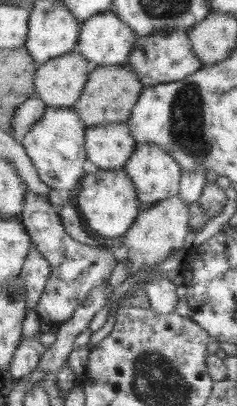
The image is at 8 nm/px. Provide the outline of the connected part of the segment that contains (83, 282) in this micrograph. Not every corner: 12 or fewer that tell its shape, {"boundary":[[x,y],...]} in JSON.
{"boundary":[[27,191],[20,219],[52,273],[36,310],[70,321],[116,268],[86,245],[59,208]]}

